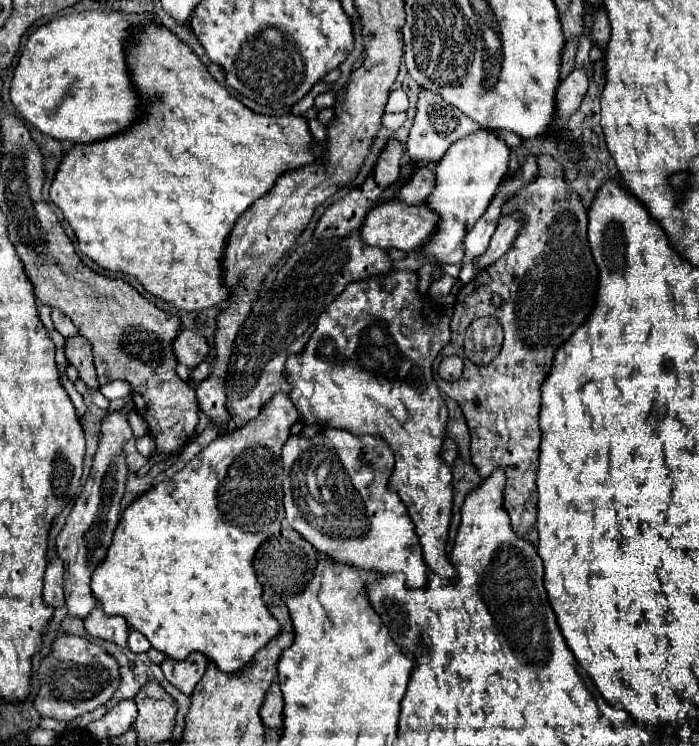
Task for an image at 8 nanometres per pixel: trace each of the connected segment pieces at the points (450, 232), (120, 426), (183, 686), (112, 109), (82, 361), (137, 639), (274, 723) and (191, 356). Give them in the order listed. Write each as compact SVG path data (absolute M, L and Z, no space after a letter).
M480 129L450 145L448 153L436 165L436 187L424 201L424 205L438 215L432 237L420 247L428 259L434 263L460 263L464 259L468 223L476 223L484 215L500 181L508 173L508 161L510 149L492 133L492 129Z
M128 401L122 409L108 413L102 419L98 449L94 455L94 465L90 469L88 481L86 481L78 501L74 503L64 529L56 537L56 551L64 563L66 609L68 609L68 615L78 617L78 619L86 619L88 613L96 607L96 599L90 591L92 571L98 565L96 561L100 561L104 557L108 545L112 543L112 531L116 529L116 525L120 521L120 513L122 513L120 501L124 495L126 477L130 473L130 469L126 465L126 455L124 455L124 445L132 437L132 429L128 425L130 411L134 411L132 401Z
M190 653L184 661L172 661L172 657L166 657L160 667L164 671L164 677L174 687L190 695L194 691L194 685L202 679L206 665L208 665L208 659L204 659L202 653Z
M82 11L60 15L30 33L20 53L10 83L10 99L18 113L42 133L60 141L98 141L124 131L140 113L130 77L126 73L126 57L122 41L128 37L130 21L116 11Z
M78 335L66 339L66 357L78 369L78 375L88 389L100 387L100 383L96 383L96 369L92 365L92 345L84 337Z
M130 631L130 637L128 637L128 647L130 651L134 653L146 653L150 649L150 641L140 633L140 631Z
M274 681L266 693L266 699L264 699L264 705L260 709L260 717L262 717L262 723L266 727L282 727L282 707L284 707L284 701L282 701L282 691L278 687L278 683Z
M180 329L180 333L172 341L172 351L180 363L188 367L196 367L208 355L210 349L208 349L206 339L200 333Z

